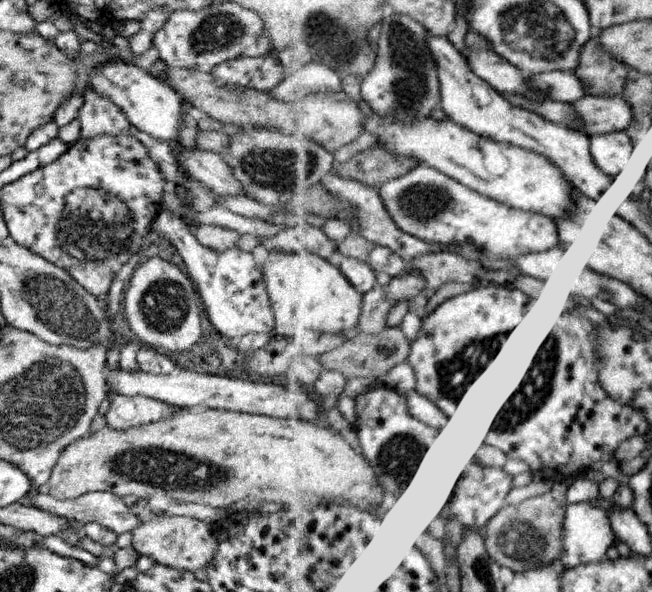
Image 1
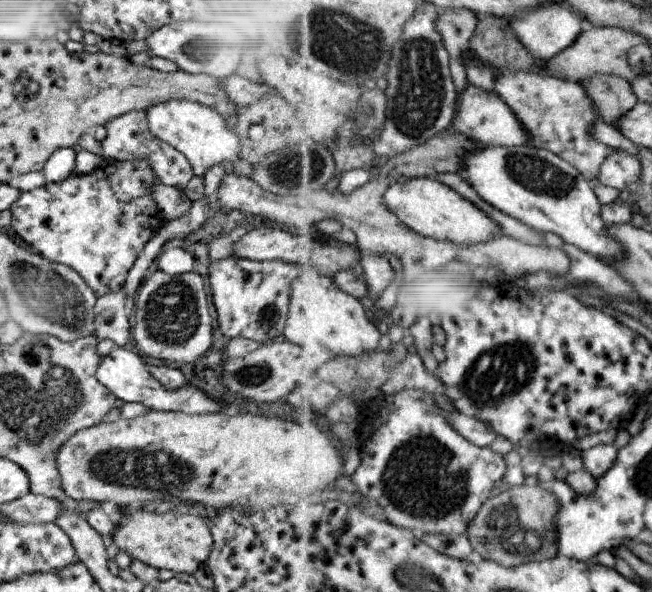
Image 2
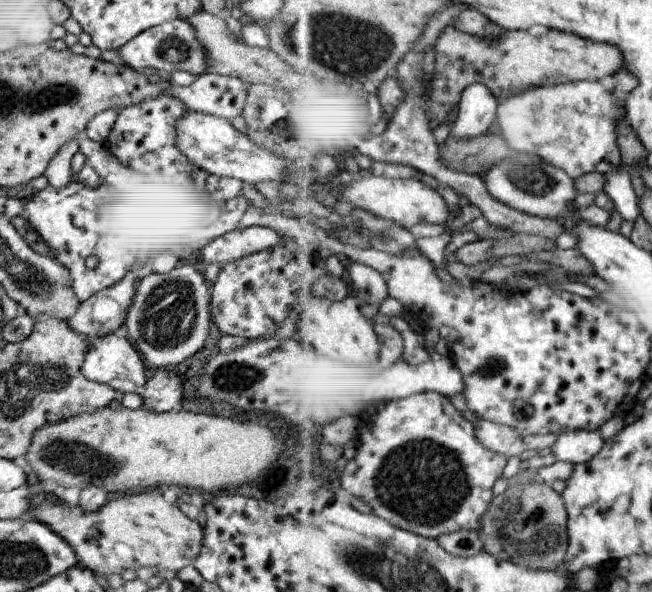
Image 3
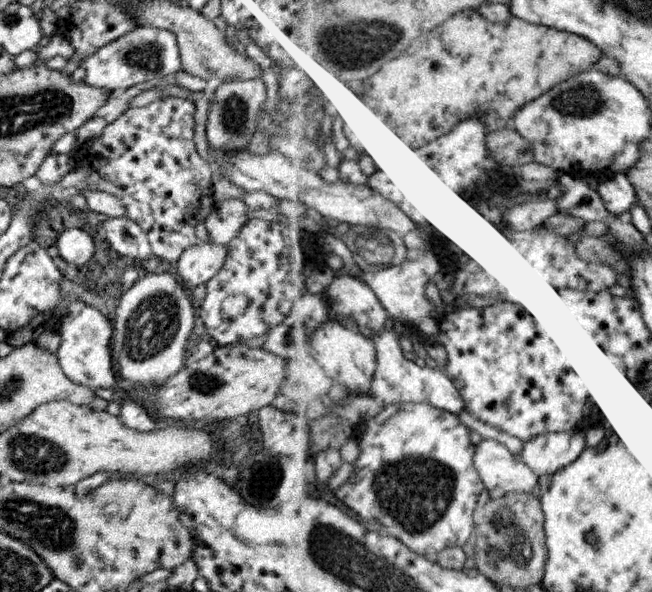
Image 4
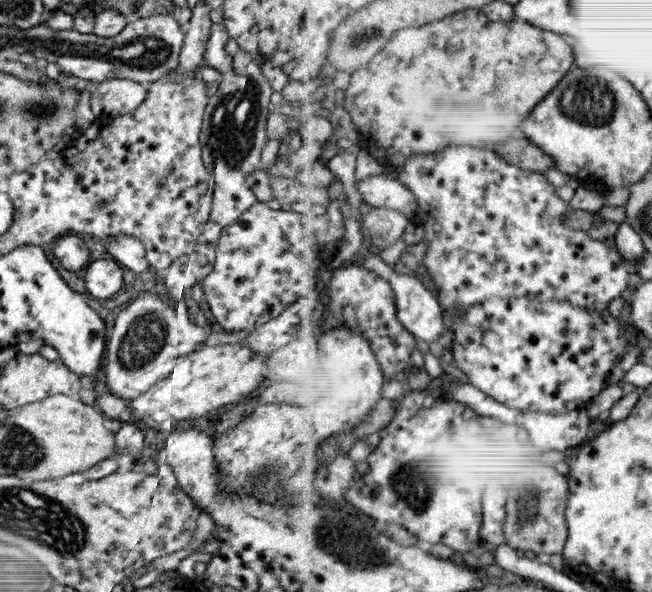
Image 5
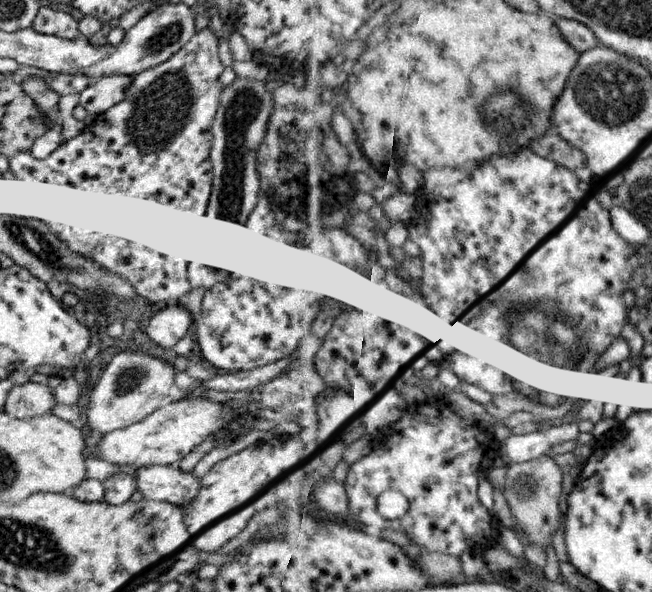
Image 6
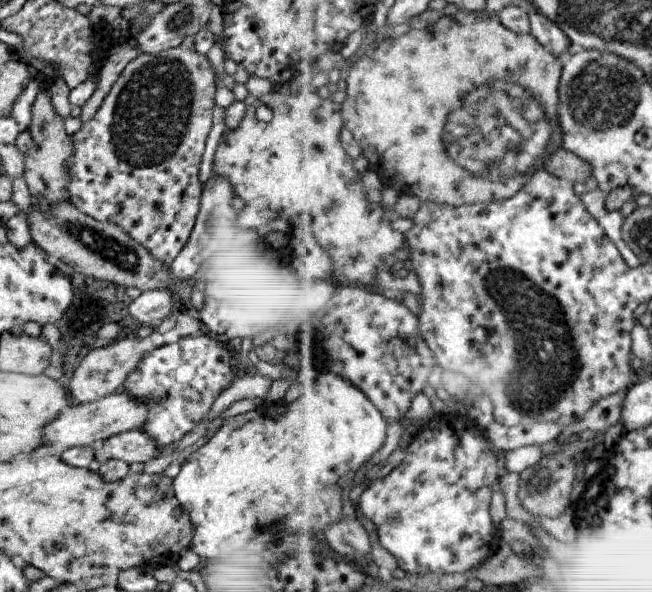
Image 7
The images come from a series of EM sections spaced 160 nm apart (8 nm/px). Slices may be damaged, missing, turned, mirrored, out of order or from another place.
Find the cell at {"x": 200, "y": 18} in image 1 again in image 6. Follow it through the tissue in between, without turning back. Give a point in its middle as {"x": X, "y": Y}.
{"x": 158, "y": 35}

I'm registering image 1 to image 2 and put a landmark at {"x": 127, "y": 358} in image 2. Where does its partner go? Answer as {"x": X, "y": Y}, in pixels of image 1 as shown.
{"x": 117, "y": 351}

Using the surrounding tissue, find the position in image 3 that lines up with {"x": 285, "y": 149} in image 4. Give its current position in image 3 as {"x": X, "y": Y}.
{"x": 292, "y": 143}

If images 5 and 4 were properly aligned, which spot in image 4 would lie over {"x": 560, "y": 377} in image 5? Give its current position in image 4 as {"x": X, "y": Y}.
{"x": 546, "y": 394}

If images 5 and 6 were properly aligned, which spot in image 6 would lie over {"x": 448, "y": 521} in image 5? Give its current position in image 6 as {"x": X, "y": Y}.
{"x": 442, "y": 516}

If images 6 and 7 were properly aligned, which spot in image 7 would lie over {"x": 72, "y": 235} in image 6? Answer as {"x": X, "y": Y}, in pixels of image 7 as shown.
{"x": 78, "y": 202}

